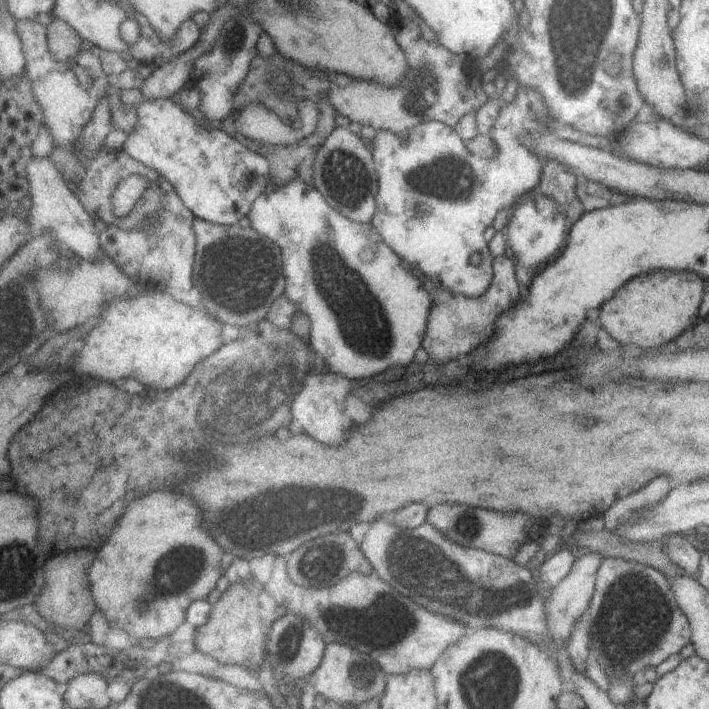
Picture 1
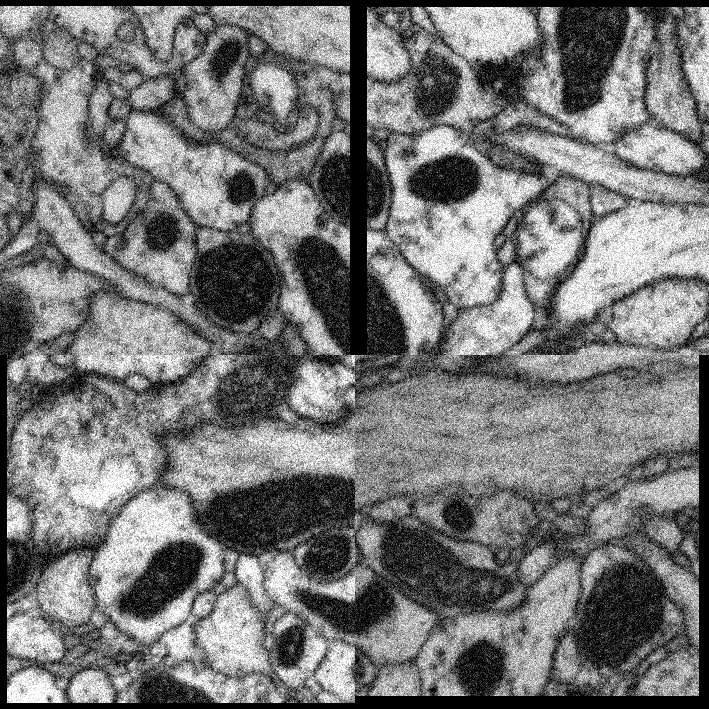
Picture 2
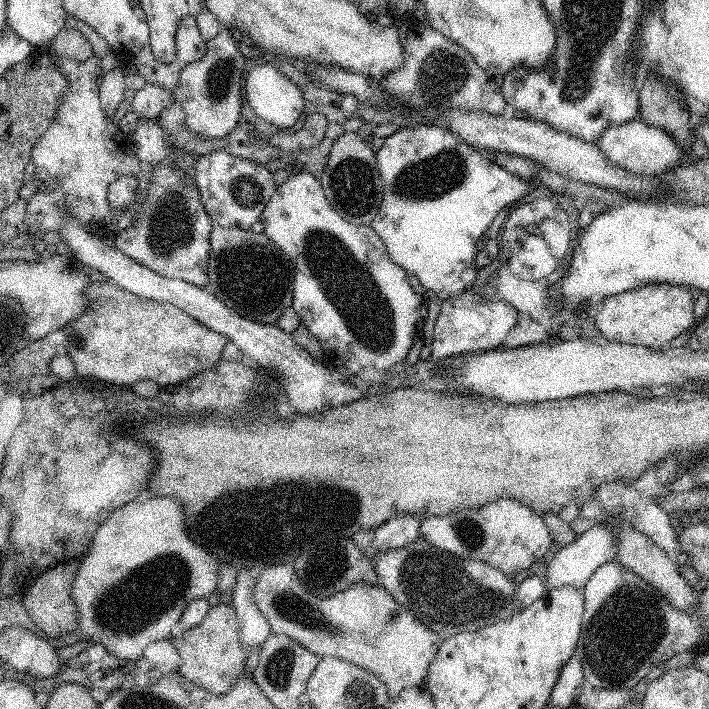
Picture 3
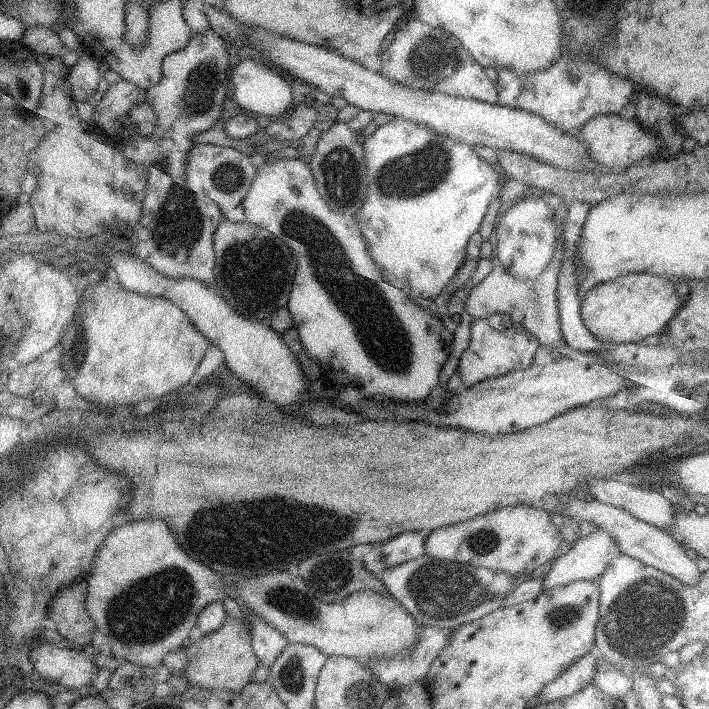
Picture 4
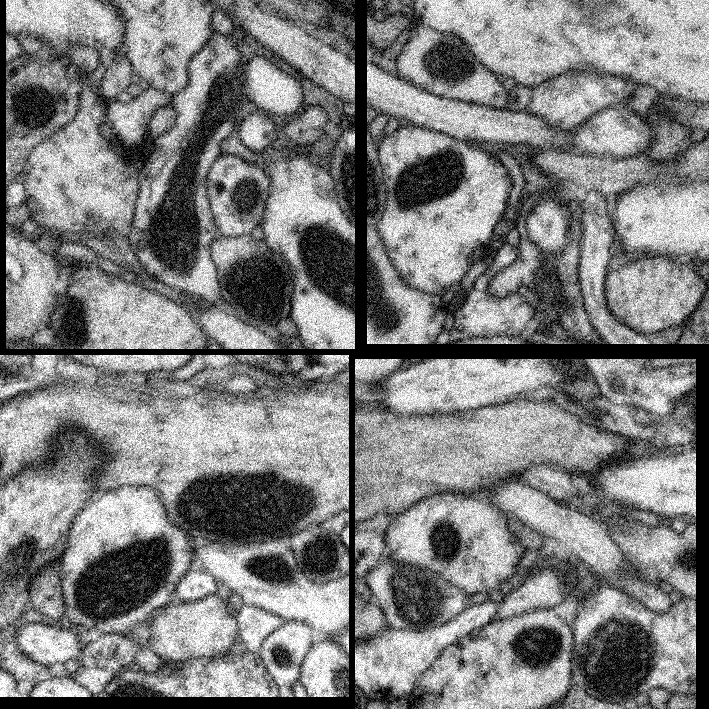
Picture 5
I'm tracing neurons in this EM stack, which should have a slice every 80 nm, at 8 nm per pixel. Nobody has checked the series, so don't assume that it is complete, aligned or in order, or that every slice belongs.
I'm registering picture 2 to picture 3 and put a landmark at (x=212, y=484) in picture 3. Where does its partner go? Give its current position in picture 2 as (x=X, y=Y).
(x=206, y=478)

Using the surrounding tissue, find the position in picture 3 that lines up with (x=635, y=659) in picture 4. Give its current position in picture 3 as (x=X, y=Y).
(x=612, y=681)

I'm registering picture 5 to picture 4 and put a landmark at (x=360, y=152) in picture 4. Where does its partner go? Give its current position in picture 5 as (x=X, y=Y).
(x=381, y=156)

